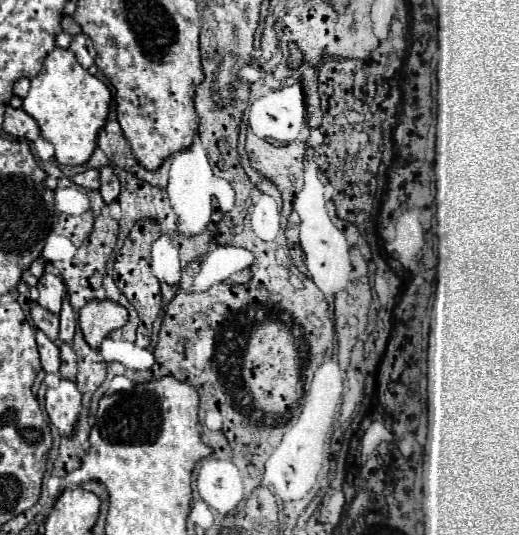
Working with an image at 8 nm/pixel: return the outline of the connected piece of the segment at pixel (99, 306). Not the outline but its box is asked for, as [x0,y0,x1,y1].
[79,300,127,348]

